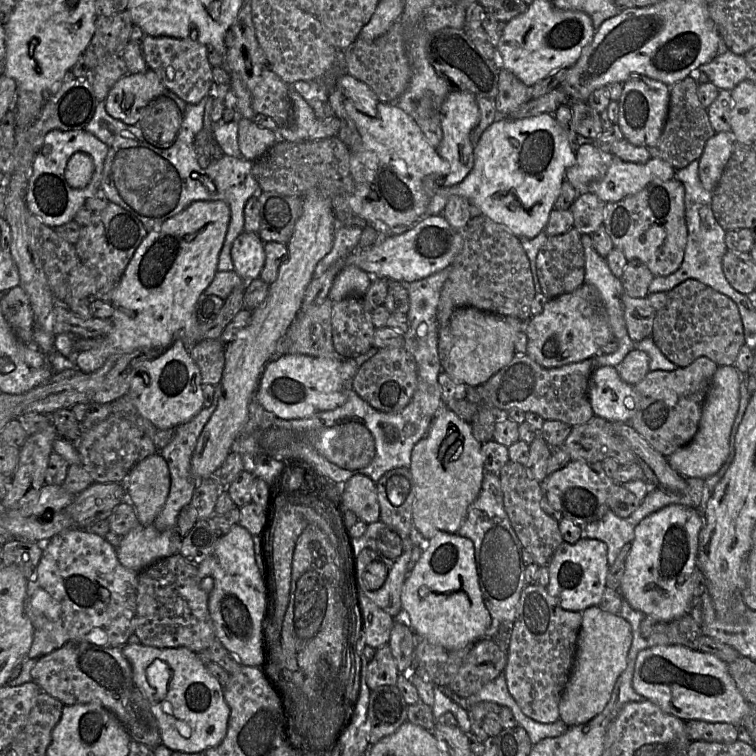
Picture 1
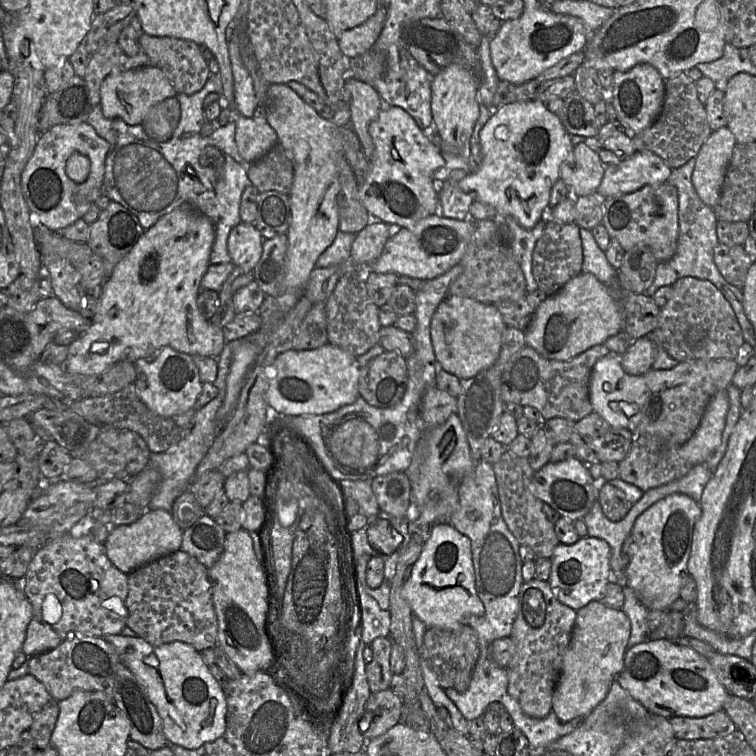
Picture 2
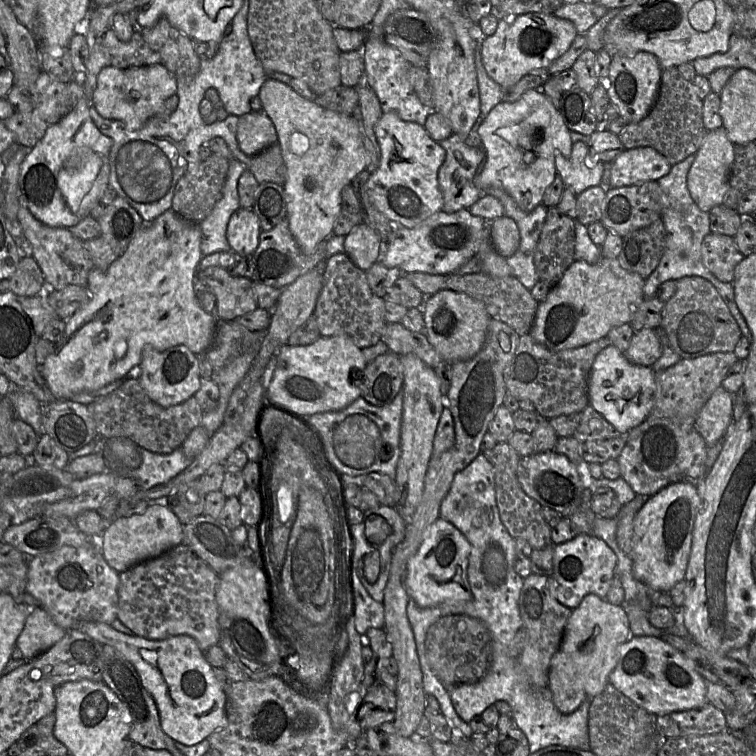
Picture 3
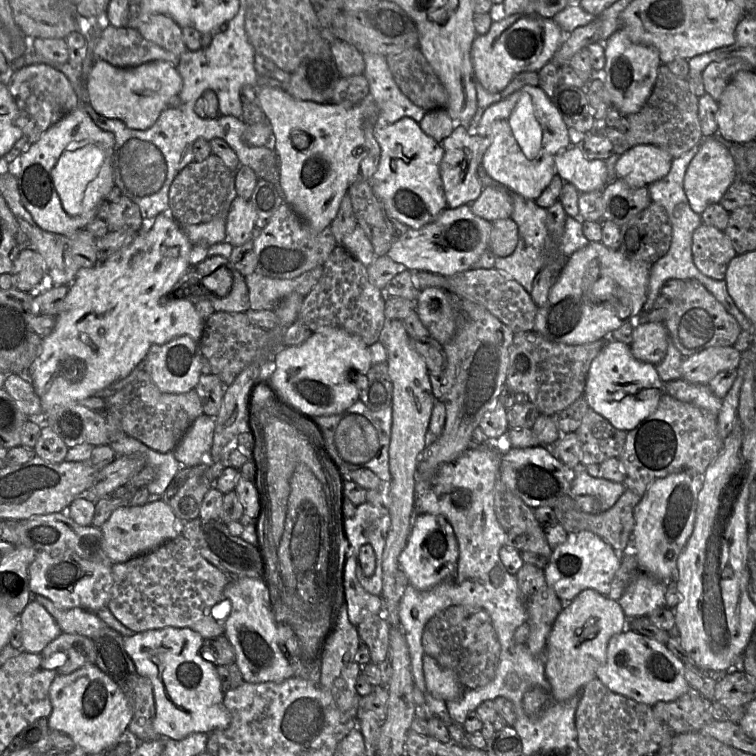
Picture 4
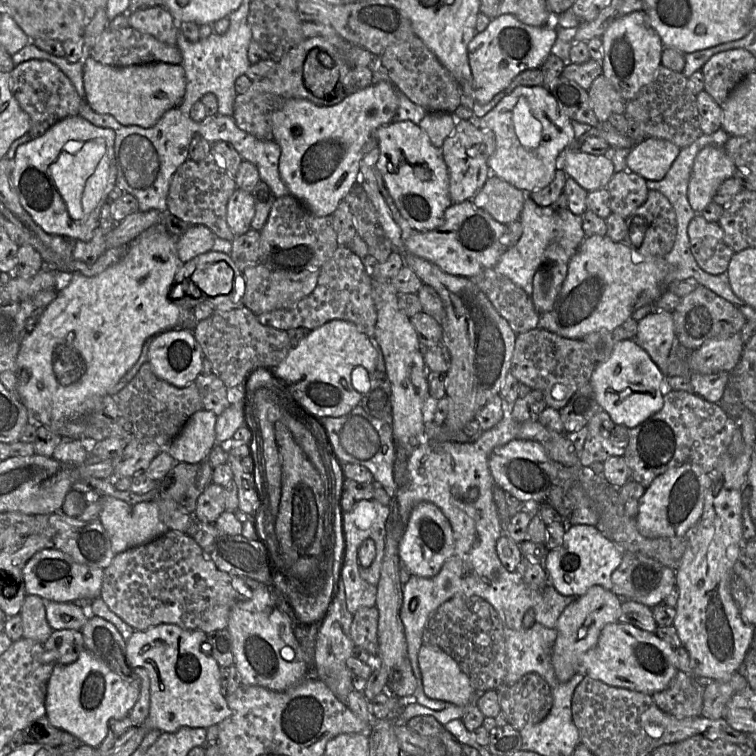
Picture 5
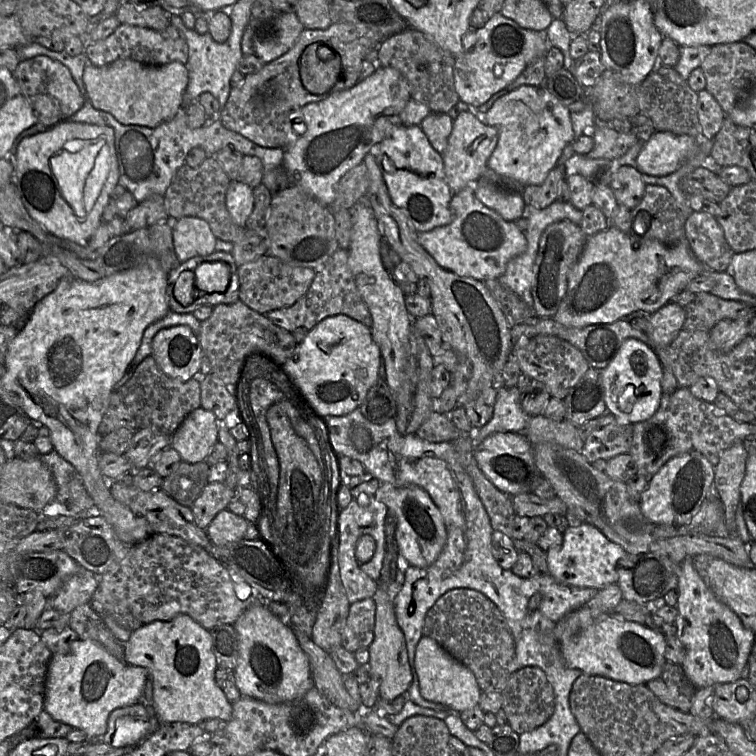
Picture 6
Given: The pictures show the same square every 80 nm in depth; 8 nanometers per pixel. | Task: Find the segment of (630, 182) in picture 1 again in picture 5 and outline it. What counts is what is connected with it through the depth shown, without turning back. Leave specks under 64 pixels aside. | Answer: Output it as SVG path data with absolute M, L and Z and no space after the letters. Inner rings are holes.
M647 138L636 143L627 156L628 170L645 180L662 180L670 170L681 149L672 142Z

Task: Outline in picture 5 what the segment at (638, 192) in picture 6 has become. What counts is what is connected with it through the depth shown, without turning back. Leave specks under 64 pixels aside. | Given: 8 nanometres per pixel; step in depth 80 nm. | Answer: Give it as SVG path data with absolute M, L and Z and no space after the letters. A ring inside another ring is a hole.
M630 170L615 172L607 190L611 212L625 219L645 203L649 192L646 180Z

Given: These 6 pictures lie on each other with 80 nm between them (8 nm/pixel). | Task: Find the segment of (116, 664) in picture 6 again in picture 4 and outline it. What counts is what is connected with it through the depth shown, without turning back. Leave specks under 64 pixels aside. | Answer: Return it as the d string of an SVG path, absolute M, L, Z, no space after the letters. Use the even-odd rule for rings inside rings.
M95 663L67 675L57 675L49 692L52 705L48 717L50 729L67 734L87 754L94 755L114 747L128 735L132 707L119 686Z

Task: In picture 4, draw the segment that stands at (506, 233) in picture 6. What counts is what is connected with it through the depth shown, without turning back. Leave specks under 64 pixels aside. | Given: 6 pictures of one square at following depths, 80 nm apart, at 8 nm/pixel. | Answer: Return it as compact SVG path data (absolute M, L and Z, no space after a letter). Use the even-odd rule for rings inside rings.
M470 205L447 207L434 222L418 229L409 228L402 235L395 237L386 255L410 271L451 276L471 269L489 249L491 229L492 222L474 214Z

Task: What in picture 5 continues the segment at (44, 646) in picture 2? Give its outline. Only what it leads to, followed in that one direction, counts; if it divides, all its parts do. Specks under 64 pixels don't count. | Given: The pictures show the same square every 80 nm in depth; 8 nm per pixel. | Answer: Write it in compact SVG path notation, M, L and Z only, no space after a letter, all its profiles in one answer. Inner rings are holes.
M27 594L21 608L23 637L44 644L54 631L46 618L45 600Z

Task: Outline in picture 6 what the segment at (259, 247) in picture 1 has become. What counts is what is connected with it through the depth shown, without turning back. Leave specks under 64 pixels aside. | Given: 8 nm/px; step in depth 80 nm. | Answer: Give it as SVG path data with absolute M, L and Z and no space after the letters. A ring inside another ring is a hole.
M238 179L231 180L226 191L226 208L232 221L240 227L245 227L253 207L253 188Z

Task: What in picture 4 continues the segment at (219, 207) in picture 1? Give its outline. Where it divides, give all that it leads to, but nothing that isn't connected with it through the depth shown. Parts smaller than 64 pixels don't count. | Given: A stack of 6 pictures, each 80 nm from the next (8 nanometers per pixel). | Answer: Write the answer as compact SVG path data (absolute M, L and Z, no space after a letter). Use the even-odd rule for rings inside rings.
M161 213L148 232L138 233L104 262L78 270L64 300L64 310L56 318L53 332L42 339L42 352L28 369L29 382L39 397L42 412L63 407L94 396L96 392L127 376L145 359L151 345L162 345L187 335L199 342L205 320L189 300L171 295L176 283L190 268L192 243L181 225L170 215Z

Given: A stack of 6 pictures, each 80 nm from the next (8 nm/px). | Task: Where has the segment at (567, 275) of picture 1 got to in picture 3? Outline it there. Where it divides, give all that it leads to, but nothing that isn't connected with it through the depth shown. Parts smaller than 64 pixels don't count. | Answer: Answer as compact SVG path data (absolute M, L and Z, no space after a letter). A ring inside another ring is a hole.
M556 207L547 208L534 256L539 280L553 287L574 261L575 219L560 213Z

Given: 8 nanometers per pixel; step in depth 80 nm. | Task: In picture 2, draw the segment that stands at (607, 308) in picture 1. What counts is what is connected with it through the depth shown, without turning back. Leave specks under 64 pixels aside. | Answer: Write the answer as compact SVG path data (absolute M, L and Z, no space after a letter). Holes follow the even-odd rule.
M580 228L580 237L583 248L582 271L595 275L600 282L610 290L619 293L623 299L626 292L620 285L618 270L610 265L605 252L599 248L592 232L588 229Z

